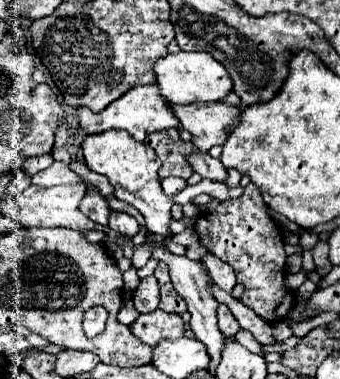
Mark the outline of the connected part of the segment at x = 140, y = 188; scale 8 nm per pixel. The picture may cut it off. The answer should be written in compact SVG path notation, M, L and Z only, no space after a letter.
M108 130L102 134L86 136L82 142L82 154L84 154L84 162L90 170L104 174L108 178L108 182L114 186L114 196L118 200L124 200L126 204L134 206L144 216L146 228L152 234L170 234L170 230L168 230L168 224L172 222L170 208L174 204L188 204L198 194L210 194L212 198L216 198L220 202L238 198L242 194L242 186L228 188L226 184L220 184L214 180L200 180L196 186L190 186L190 190L182 190L182 192L174 194L174 198L166 196L164 190L160 188L160 180L158 180L158 168L160 168L158 156L154 154L154 150L150 146L132 140L132 136L128 136L128 132Z

